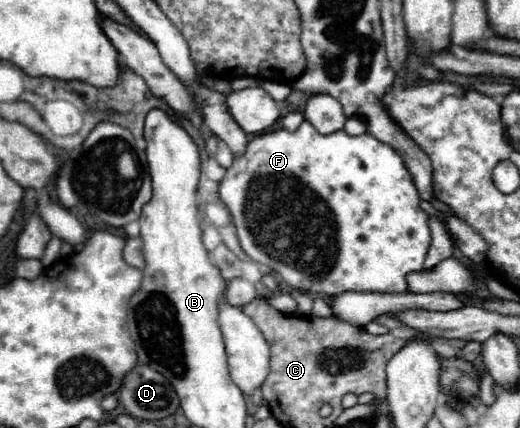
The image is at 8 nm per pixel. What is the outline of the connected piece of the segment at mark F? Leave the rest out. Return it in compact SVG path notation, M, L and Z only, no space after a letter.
M304 121L296 131L276 129L270 133L256 135L246 151L240 157L234 157L234 163L226 169L224 179L218 187L218 197L226 203L234 217L234 225L238 229L238 239L246 255L262 265L268 265L270 269L278 271L286 285L298 291L316 293L316 295L338 295L344 291L372 291L372 293L404 293L404 277L412 271L424 269L424 255L430 247L430 229L428 229L428 215L420 209L420 195L416 193L416 187L412 185L412 177L408 169L404 167L400 155L390 147L374 139L372 135L364 133L358 137L346 135L344 131L336 131L330 135L322 135L314 129L310 121Z

